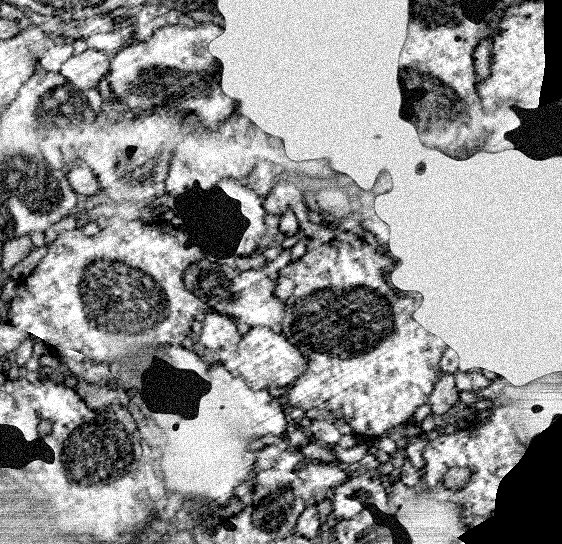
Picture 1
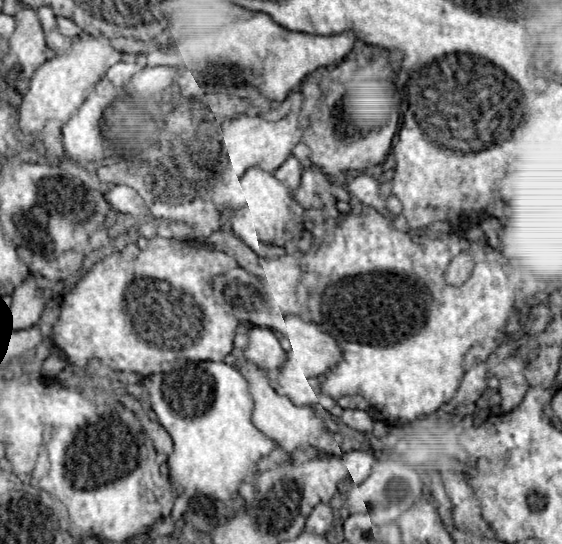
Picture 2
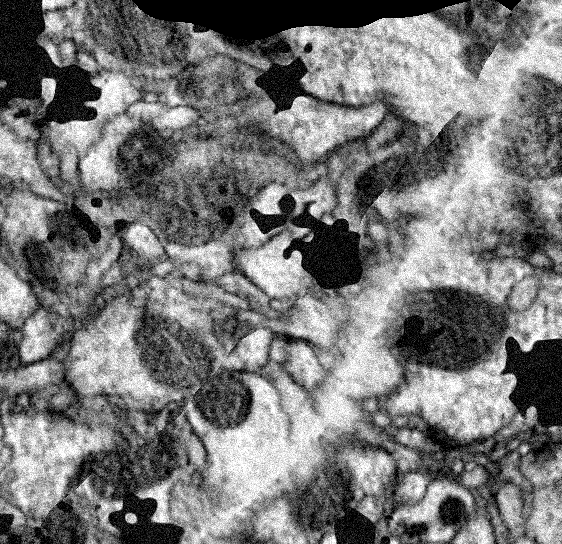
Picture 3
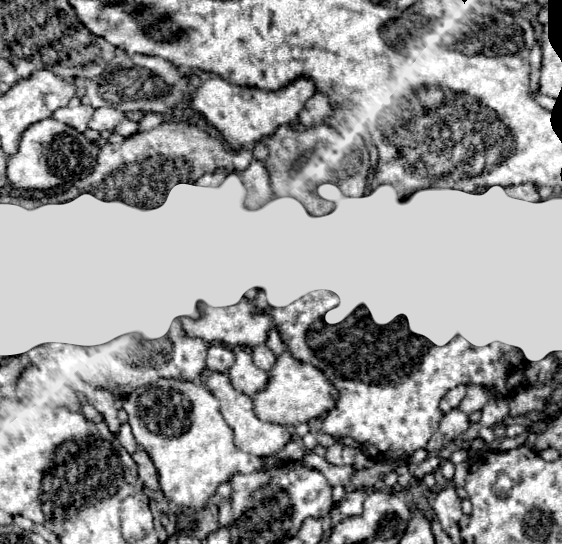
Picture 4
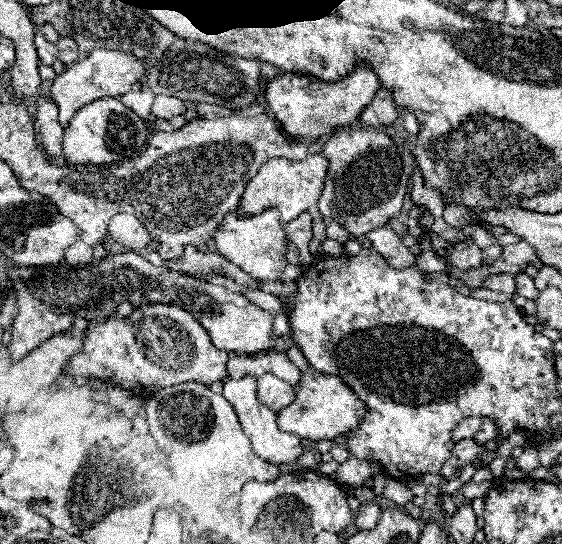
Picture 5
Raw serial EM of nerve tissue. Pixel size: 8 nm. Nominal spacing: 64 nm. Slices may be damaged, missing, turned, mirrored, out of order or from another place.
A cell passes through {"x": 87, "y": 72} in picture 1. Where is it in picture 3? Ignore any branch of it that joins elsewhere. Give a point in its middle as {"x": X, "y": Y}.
{"x": 180, "y": 117}

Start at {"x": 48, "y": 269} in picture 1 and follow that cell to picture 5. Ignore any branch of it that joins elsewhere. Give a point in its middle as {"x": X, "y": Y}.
{"x": 158, "y": 347}

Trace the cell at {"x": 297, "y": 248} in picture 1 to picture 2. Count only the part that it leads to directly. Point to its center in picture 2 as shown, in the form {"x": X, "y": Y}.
{"x": 331, "y": 214}

